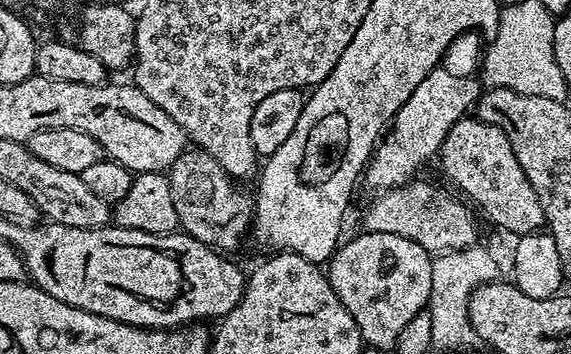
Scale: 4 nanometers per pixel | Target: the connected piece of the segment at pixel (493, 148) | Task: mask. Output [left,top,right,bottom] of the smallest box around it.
[439,117,545,237]

